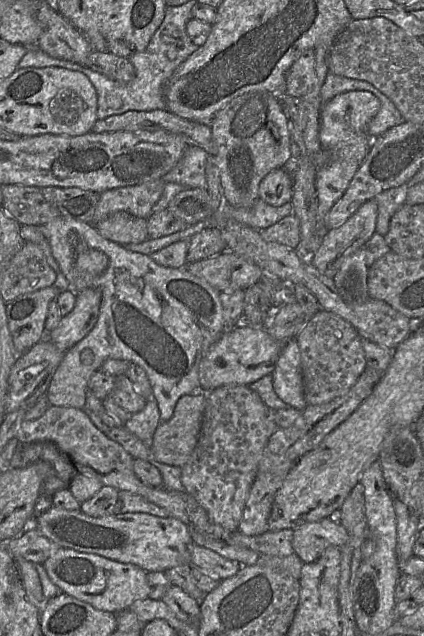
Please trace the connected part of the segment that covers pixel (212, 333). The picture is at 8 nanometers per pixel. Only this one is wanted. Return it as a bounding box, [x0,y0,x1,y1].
[42,215,227,422]

